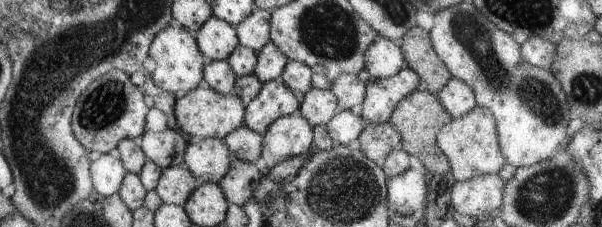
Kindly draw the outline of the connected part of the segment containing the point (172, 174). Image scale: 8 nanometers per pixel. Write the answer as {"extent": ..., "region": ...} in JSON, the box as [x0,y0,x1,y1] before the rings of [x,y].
{"extent":[154,165,200,206],"region":[[[184,165],[172,166],[161,171],[154,191],[163,204],[183,206],[200,185]]]}

